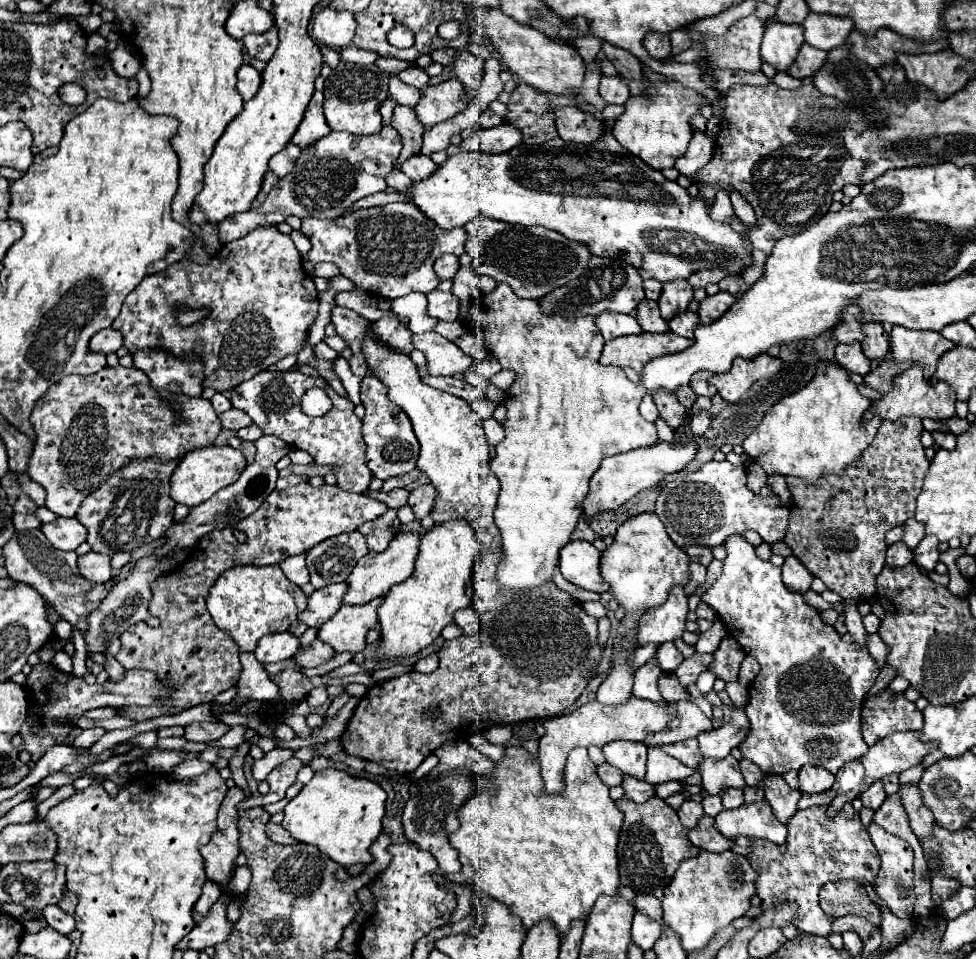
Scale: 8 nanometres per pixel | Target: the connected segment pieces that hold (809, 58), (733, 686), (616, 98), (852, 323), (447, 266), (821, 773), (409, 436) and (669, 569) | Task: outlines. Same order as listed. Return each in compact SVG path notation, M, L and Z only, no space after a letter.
M804 43L800 49L800 55L796 57L796 63L788 69L788 75L798 77L798 79L814 75L816 71L820 71L820 67L826 63L826 59L828 59L828 51L822 51L822 49L816 49L816 47Z
M738 681L726 683L726 693L730 695L734 707L744 707L746 701L748 701L748 689L742 683L738 683Z
M604 75L600 81L600 95L606 103L622 105L630 97L630 89L628 89L626 81L620 79L620 75L612 75L612 77Z
M854 305L844 309L844 319L840 321L840 327L832 329L836 339L840 343L854 343L854 341L864 341L864 331L862 331L862 323L858 317L854 317Z
M442 255L434 263L434 271L440 279L452 279L458 273L458 269L460 269L460 263L456 255Z
M802 767L800 769L800 791L802 793L824 793L832 787L834 775L820 767Z
M366 375L362 379L360 399L362 399L362 405L366 407L366 415L362 419L362 435L368 445L366 463L372 471L372 475L384 481L388 477L414 471L418 453L420 453L420 445L418 445L418 439L414 435L408 415L404 415L404 411L386 397L386 387L374 375Z
M642 513L624 521L614 535L614 543L600 557L602 579L610 585L614 601L630 615L644 615L660 607L674 585L688 585L688 567L690 557L672 543L656 513Z

